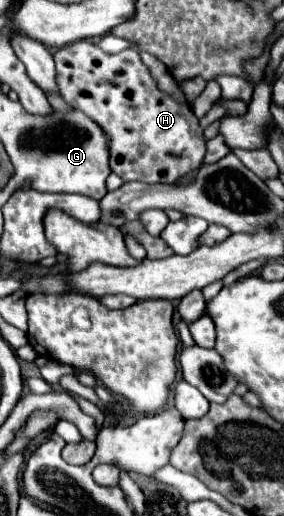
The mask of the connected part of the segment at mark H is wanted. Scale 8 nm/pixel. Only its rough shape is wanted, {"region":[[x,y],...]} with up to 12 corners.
{"region":[[80,40],[60,96],[108,134],[124,182],[174,184],[206,140],[134,48]]}

